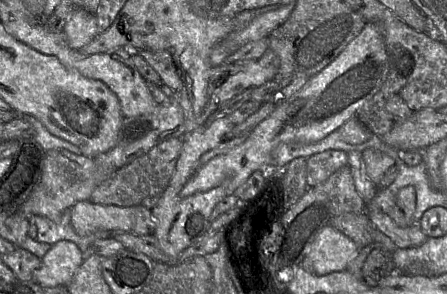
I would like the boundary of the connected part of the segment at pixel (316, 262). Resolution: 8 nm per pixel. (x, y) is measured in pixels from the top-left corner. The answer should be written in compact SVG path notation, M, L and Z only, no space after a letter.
M327 225L317 234L301 266L316 275L343 271L359 250L352 239Z

